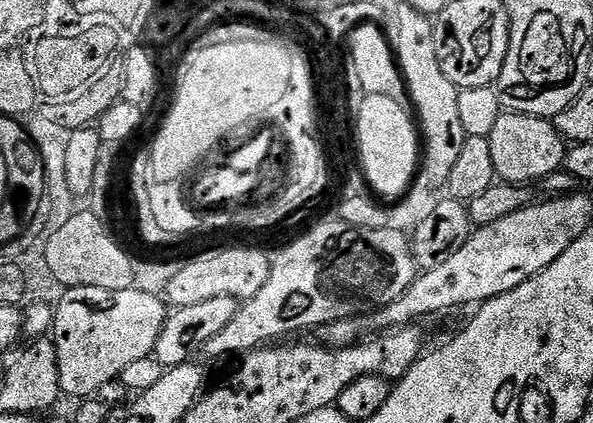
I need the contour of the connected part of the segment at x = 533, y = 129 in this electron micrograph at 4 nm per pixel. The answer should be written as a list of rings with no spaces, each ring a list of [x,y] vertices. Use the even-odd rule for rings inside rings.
[[[505,111],[495,123],[488,141],[496,175],[509,184],[528,186],[564,168],[566,141],[555,123],[543,116],[524,116],[520,112]]]

